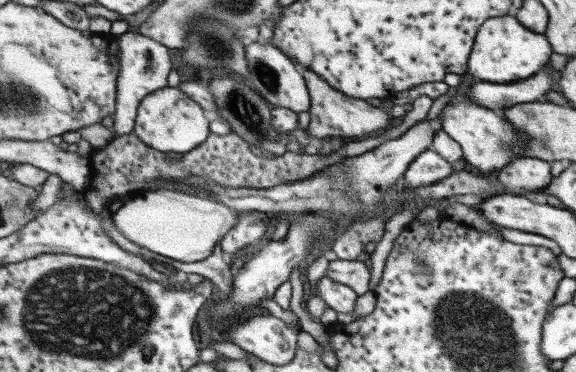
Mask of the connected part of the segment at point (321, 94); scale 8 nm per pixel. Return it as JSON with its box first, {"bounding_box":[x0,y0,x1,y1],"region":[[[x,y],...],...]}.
{"bounding_box":[297,66,394,141],"region":[[[297,66],[297,68],[305,76],[308,88],[311,91],[312,106],[306,132],[314,136],[316,141],[325,137],[363,139],[364,137],[372,137],[371,133],[373,132],[383,134],[384,131],[394,125],[392,115],[384,108],[374,107],[364,99],[346,96],[344,92],[332,88],[322,76],[318,76],[310,68],[302,68],[302,66]]]}

